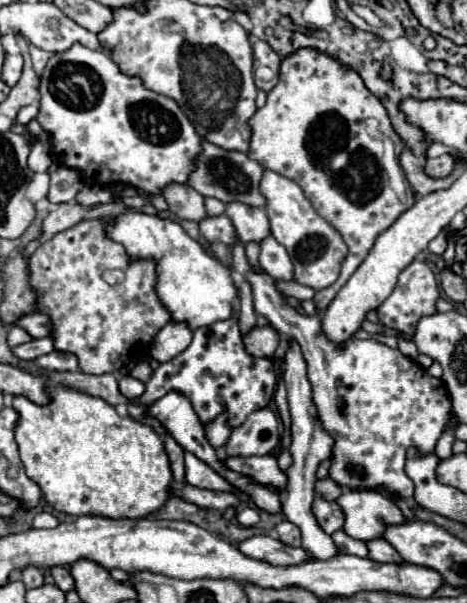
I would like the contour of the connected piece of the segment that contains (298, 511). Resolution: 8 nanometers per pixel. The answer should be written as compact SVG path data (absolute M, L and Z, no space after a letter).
M289 339L289 349L285 353L285 385L287 385L287 399L289 399L289 411L293 419L291 427L291 455L293 455L293 465L287 471L287 495L283 497L283 513L285 517L295 523L301 529L303 535L303 547L315 555L315 559L329 559L337 557L337 545L333 543L331 535L327 535L319 525L317 519L313 517L311 505L315 499L315 483L317 483L317 467L323 459L327 459L333 453L333 437L325 433L321 427L321 421L317 417L317 407L313 405L313 391L307 379L307 361L303 359L301 347L297 345L295 339Z

